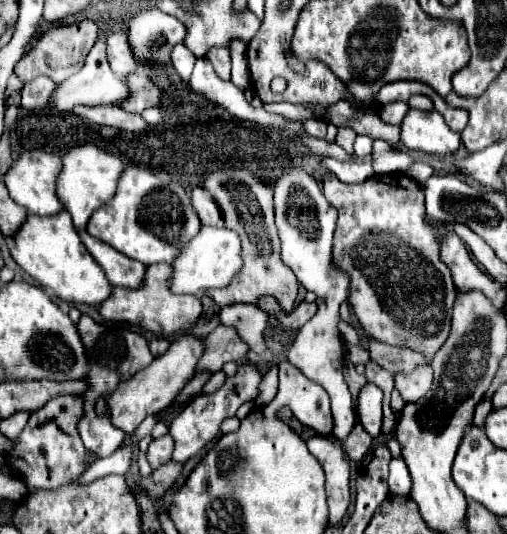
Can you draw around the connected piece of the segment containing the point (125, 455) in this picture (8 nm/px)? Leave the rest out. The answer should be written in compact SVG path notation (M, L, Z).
M150 415L150 417L126 439L126 445L124 445L124 447L120 447L120 449L118 449L114 455L110 455L110 457L98 459L90 469L86 469L86 473L84 473L78 481L72 481L72 483L74 483L74 485L88 485L88 483L92 483L92 481L96 481L96 479L100 479L100 477L112 475L112 473L116 473L116 475L126 473L128 467L130 467L130 461L132 461L132 455L134 455L134 451L136 451L138 441L140 441L142 437L146 437L158 421L160 421L160 417Z

